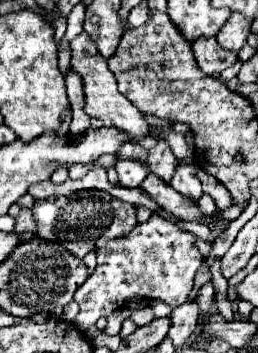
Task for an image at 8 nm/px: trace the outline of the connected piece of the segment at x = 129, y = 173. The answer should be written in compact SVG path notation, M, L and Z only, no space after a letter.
M119 159L117 165L115 165L115 171L119 175L121 187L139 187L143 183L143 179L147 177L147 169L141 163L135 163L135 161Z

